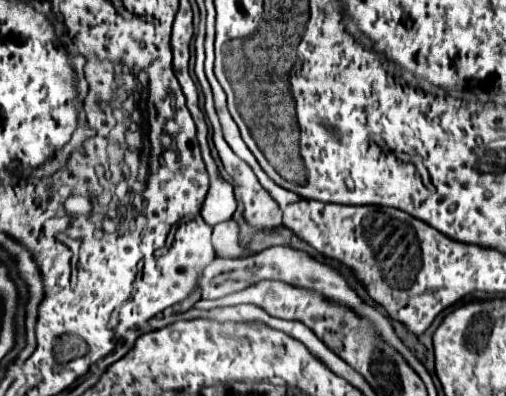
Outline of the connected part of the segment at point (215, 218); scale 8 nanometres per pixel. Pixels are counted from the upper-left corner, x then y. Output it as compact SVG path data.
M201 149L201 153L203 153L203 161L207 165L207 173L209 173L209 191L203 201L201 217L205 219L207 225L215 227L217 223L231 219L231 215L237 209L237 203L233 197L233 187L221 179L209 149Z

